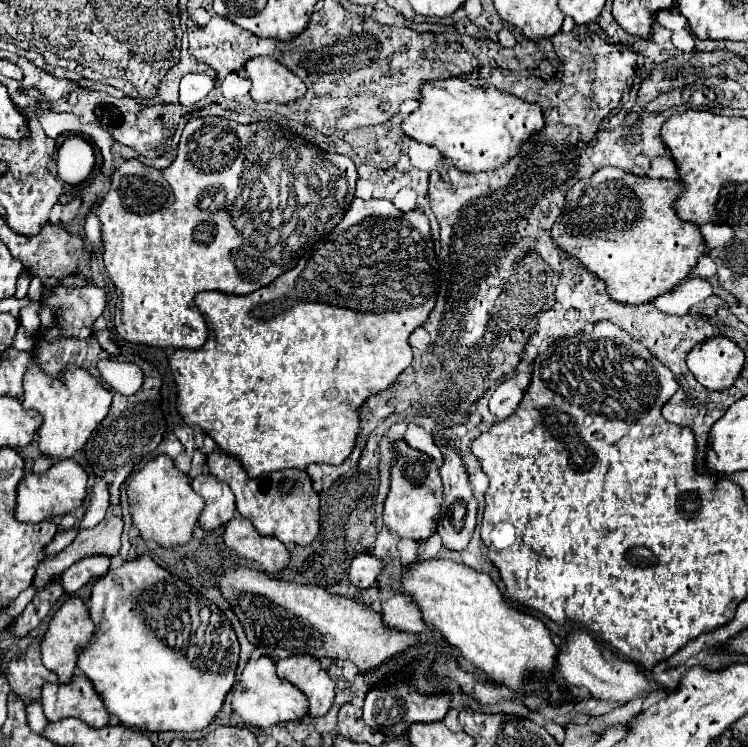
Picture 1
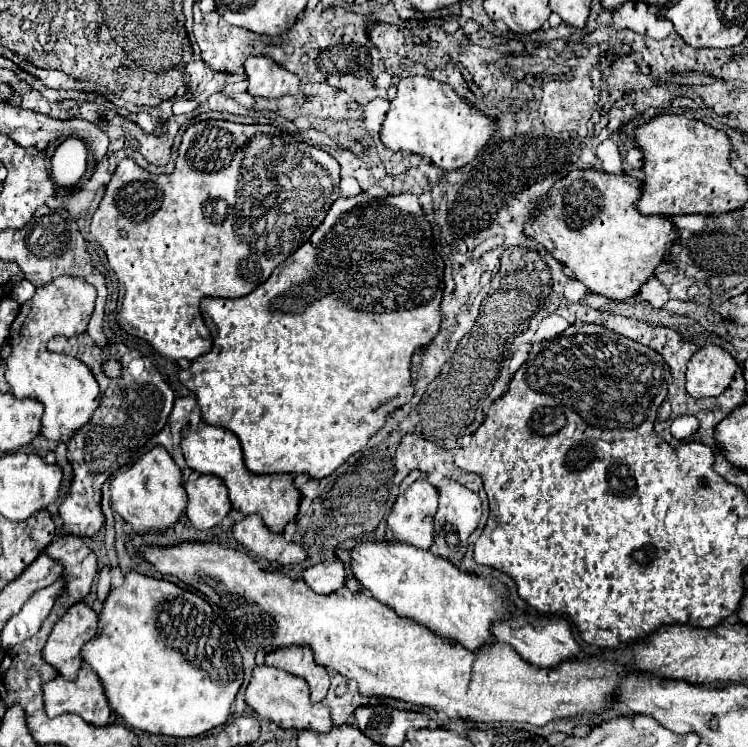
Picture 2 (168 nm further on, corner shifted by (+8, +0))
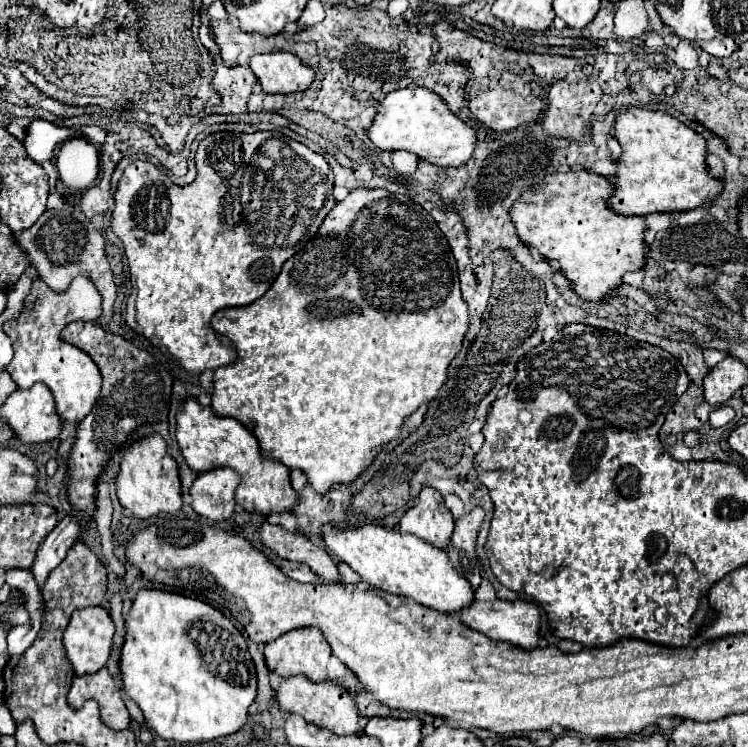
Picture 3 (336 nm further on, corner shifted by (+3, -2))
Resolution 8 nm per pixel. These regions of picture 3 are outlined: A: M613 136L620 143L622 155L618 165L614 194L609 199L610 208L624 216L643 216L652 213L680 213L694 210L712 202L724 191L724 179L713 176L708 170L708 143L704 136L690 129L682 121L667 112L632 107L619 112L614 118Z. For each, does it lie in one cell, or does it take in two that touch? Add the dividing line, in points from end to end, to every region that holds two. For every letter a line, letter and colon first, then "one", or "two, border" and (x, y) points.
A: one

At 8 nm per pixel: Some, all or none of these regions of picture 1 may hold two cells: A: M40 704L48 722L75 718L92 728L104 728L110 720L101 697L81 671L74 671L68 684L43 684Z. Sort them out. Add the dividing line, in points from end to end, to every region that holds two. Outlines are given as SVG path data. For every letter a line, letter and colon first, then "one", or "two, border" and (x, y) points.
A: one

